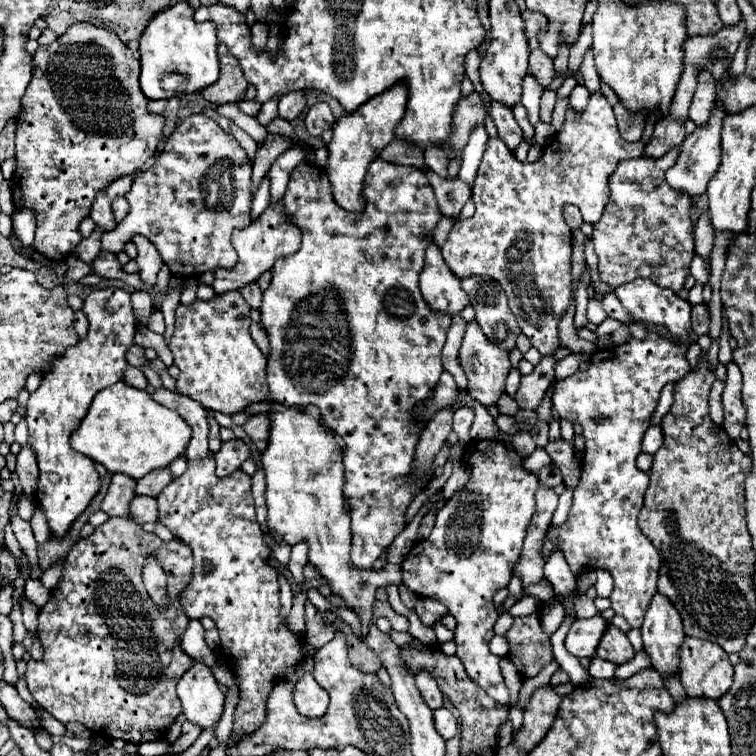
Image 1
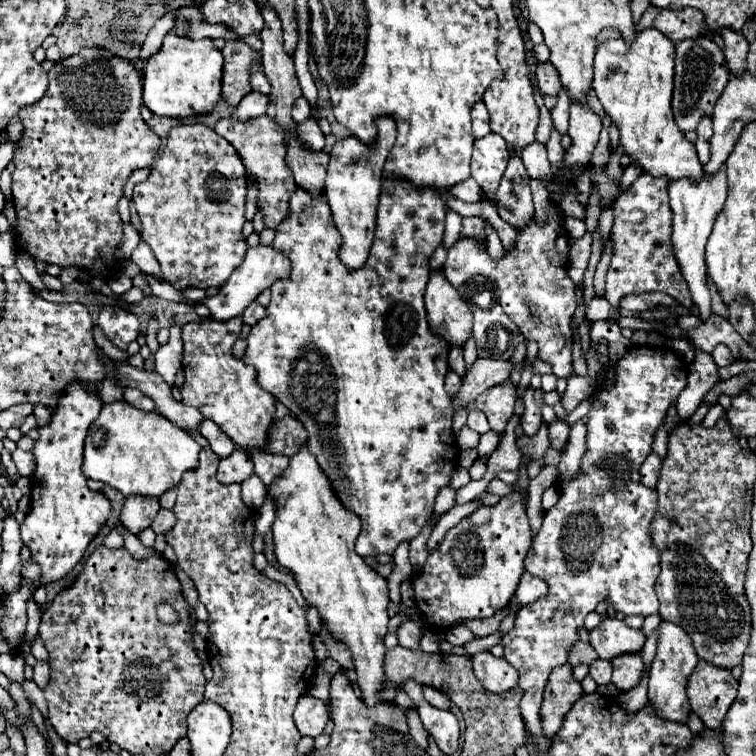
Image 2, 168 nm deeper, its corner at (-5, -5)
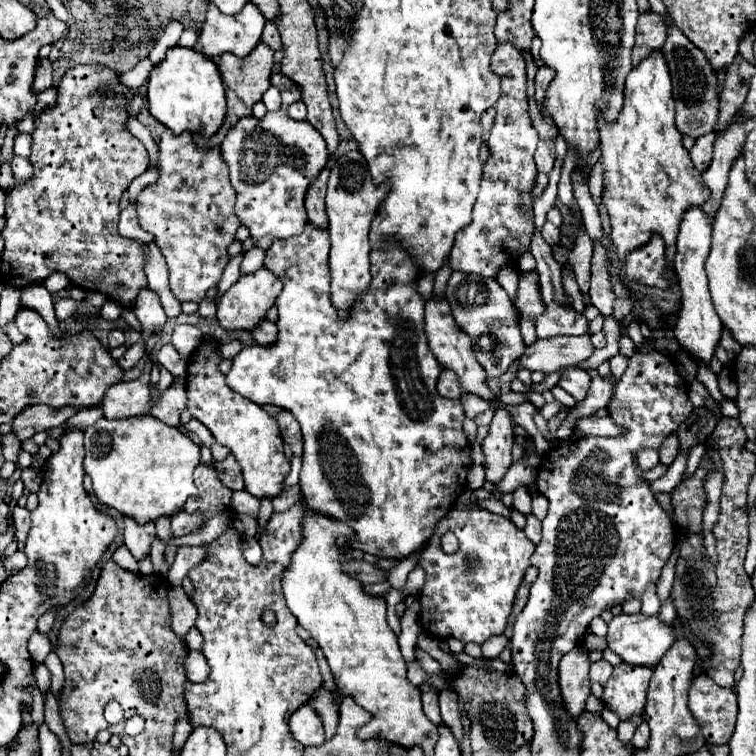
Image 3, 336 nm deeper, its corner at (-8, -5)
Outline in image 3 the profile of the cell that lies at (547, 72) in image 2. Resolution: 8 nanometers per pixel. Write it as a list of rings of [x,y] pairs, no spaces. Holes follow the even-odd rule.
[[[540,67],[536,73],[536,101],[542,103],[546,97],[546,89],[550,85],[550,81],[554,79],[554,69],[550,67]]]

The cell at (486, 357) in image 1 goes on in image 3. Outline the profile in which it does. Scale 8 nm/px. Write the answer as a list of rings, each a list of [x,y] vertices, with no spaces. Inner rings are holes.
[[[496,409],[496,415],[490,423],[490,433],[482,441],[482,453],[484,453],[484,469],[486,469],[486,481],[500,483],[506,475],[508,467],[512,465],[510,449],[514,445],[512,439],[512,421],[506,417],[504,409]]]

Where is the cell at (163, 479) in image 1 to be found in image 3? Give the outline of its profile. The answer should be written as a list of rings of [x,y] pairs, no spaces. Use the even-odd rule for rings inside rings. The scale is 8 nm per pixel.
[[[124,517],[124,545],[134,555],[136,561],[142,561],[150,555],[152,541],[156,539],[154,525],[138,525],[136,521],[130,521],[130,517]]]

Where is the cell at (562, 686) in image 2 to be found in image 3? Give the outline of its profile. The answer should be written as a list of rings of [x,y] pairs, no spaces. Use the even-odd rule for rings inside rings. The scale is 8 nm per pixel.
[[[584,645],[574,647],[560,659],[560,689],[566,709],[578,717],[584,711],[586,699],[590,695],[590,659]]]

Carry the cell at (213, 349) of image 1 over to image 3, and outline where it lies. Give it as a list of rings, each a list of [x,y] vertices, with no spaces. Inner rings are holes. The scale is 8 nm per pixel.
[[[204,341],[190,357],[186,375],[186,395],[188,411],[200,423],[204,423],[214,439],[228,447],[230,453],[242,467],[246,491],[256,499],[274,499],[282,493],[284,479],[290,473],[290,463],[284,455],[282,437],[278,433],[278,423],[260,405],[242,399],[242,395],[226,389],[224,375],[218,371],[220,355],[216,341]]]

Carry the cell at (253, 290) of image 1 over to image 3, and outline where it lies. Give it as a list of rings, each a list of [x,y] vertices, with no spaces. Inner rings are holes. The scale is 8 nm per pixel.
[[[264,321],[260,327],[258,327],[258,331],[254,329],[252,331],[252,337],[256,339],[256,343],[258,345],[274,345],[276,343],[276,337],[278,337],[278,329],[276,329],[276,325],[274,323],[270,323],[270,321]]]

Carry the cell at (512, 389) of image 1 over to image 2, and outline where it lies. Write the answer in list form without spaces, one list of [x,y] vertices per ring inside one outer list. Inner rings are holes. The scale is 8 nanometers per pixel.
[[[492,430],[482,434],[476,448],[478,455],[481,456],[482,459],[487,459],[497,448],[499,441],[500,437]]]

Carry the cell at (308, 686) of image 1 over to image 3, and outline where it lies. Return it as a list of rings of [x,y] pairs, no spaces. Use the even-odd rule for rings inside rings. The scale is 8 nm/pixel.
[[[302,705],[302,709],[294,711],[288,719],[290,735],[302,745],[322,745],[324,743],[324,729],[320,717],[310,709],[310,705]]]

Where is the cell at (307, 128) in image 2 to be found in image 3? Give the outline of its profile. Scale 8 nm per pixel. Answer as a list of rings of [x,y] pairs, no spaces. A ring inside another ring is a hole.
[[[282,109],[266,113],[262,119],[244,117],[228,131],[220,153],[236,191],[234,213],[248,227],[254,247],[266,251],[274,239],[286,239],[304,231],[308,221],[304,209],[306,191],[328,161],[326,141],[308,121],[290,121]]]

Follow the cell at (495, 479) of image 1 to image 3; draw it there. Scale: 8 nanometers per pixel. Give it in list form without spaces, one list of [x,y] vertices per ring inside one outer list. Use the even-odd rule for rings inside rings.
[[[466,491],[458,497],[454,509],[436,525],[434,535],[430,537],[426,549],[420,555],[420,567],[426,571],[424,591],[420,591],[422,611],[420,623],[422,627],[434,635],[436,639],[458,639],[464,643],[484,643],[492,635],[502,635],[512,613],[512,603],[516,591],[524,579],[526,569],[530,567],[530,557],[534,553],[534,545],[526,539],[524,531],[516,529],[514,523],[502,515],[490,515],[490,511],[478,507],[478,497],[472,491]],[[452,531],[460,539],[460,549],[454,555],[448,555],[440,547],[440,539],[444,533]]]

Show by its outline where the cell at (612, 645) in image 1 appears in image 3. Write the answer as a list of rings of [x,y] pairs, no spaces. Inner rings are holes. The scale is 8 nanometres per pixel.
[[[628,663],[616,665],[610,681],[602,685],[602,705],[614,711],[620,721],[628,721],[636,715],[642,715],[650,677],[650,667],[638,667]]]

